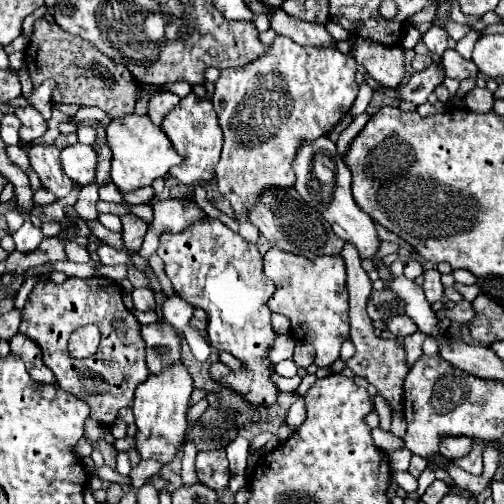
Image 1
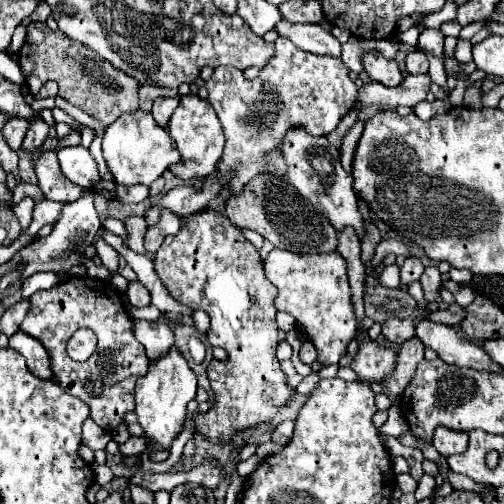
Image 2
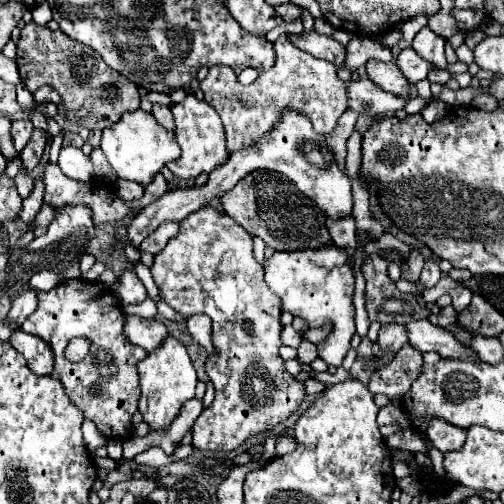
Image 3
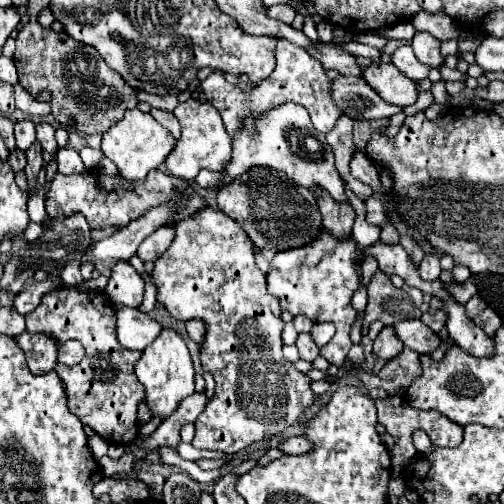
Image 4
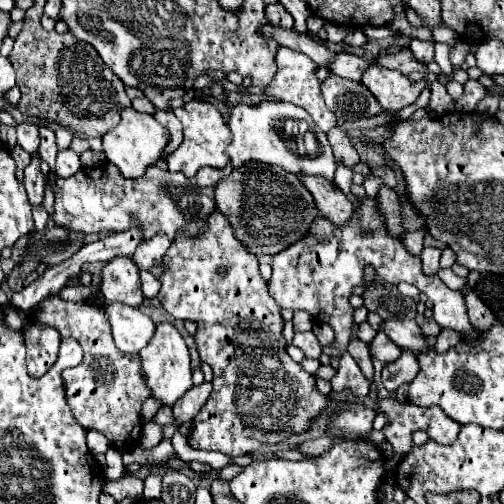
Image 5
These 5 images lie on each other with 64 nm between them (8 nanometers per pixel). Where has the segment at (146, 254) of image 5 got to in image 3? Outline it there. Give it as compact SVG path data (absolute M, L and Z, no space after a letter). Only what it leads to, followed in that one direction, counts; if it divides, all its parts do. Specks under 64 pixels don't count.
M164 222L152 234L148 234L142 240L140 250L156 256L164 248L164 242L168 242L168 238L176 236L176 232L178 232L178 224L176 222Z

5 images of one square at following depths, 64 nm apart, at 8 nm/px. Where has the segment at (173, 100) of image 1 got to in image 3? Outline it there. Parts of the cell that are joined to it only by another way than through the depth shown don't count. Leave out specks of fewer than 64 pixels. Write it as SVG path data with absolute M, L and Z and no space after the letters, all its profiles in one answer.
M154 104L154 108L152 108L152 114L154 114L154 118L164 126L164 128L172 128L172 124L174 124L174 120L172 120L172 112L170 112L170 106L162 106L162 104Z

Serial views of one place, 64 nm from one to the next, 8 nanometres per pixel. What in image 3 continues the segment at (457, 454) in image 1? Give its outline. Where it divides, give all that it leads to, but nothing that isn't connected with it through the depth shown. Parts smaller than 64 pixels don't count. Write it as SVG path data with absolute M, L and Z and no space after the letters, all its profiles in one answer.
M432 420L428 426L428 438L434 448L440 452L452 452L464 446L466 432L460 432L460 428L452 428L452 424L444 424L444 420Z

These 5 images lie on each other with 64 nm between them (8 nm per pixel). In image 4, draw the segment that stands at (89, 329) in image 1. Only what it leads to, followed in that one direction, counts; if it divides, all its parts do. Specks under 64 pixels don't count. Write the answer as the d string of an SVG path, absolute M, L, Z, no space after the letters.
M78 340L64 342L58 350L58 362L66 365L78 364L84 358L84 348Z

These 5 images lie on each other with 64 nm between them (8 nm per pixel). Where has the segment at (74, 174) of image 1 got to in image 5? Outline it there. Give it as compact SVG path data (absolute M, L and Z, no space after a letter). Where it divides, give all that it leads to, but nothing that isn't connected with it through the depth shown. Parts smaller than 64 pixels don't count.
M60 150L58 152L58 158L56 158L56 176L70 178L80 168L82 166L80 166L80 158L78 158L76 152L72 152L72 150Z

